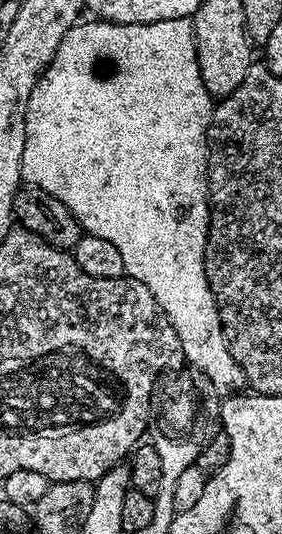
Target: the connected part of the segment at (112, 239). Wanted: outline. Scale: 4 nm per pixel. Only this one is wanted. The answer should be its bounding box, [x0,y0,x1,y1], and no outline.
[21,18,247,395]

